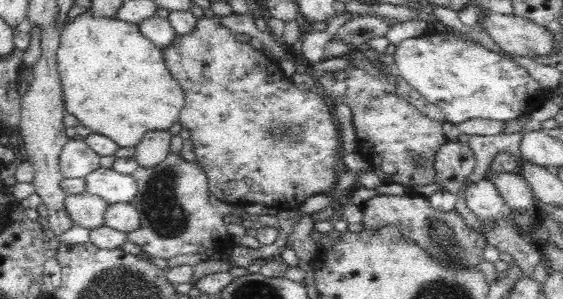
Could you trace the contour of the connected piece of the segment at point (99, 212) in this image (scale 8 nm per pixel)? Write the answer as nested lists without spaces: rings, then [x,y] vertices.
[[[88,190],[79,194],[67,195],[64,206],[70,220],[84,229],[91,230],[105,225],[104,213],[108,205],[101,197]]]

